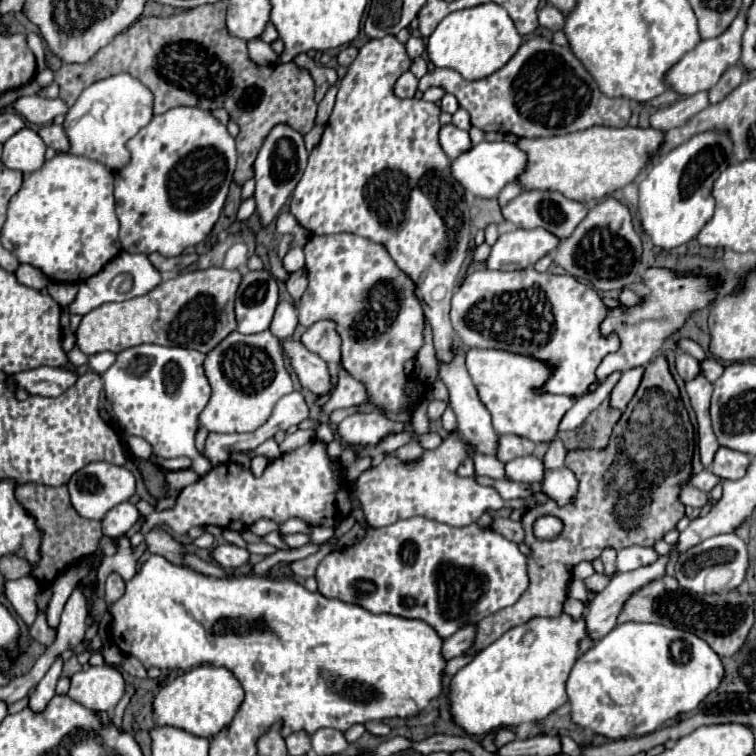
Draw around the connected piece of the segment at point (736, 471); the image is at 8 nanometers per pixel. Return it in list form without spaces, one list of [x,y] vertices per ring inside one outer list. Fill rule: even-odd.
[[[721,446],[711,464],[711,472],[725,480],[739,480],[741,476],[745,476],[749,464],[751,464],[751,458],[747,454]]]

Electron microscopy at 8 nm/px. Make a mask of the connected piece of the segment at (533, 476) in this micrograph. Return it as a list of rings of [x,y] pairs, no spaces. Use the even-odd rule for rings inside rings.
[[[521,456],[505,464],[505,472],[513,482],[541,482],[543,480],[543,462],[535,456]]]

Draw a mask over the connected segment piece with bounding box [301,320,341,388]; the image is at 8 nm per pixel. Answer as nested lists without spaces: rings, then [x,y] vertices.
[[[321,320],[317,324],[313,324],[311,328],[305,330],[305,334],[301,336],[301,342],[307,350],[311,350],[313,354],[319,354],[327,366],[329,366],[329,374],[331,374],[331,386],[337,386],[337,368],[339,368],[339,346],[341,346],[341,338],[337,336],[337,332],[333,332],[333,324],[329,324],[329,320]]]

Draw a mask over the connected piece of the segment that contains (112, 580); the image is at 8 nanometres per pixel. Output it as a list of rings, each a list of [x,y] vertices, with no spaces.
[[[111,572],[109,578],[107,578],[107,582],[105,582],[105,600],[107,600],[107,604],[111,604],[113,600],[117,600],[123,594],[123,590],[125,590],[123,578],[119,574]]]

